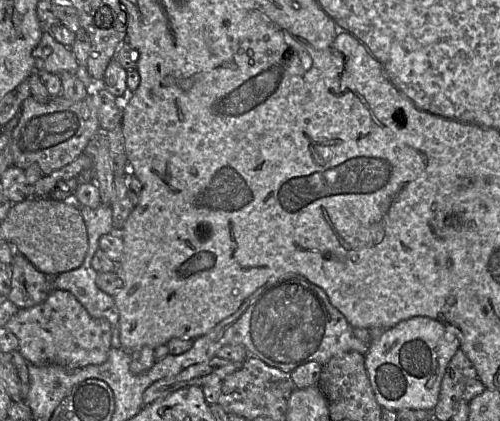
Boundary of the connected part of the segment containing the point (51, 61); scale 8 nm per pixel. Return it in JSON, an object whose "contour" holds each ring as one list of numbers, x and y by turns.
{"contour":[[44,29,41,40,32,54,35,59,35,70,39,74,41,71,59,76,64,71,81,74,81,68,70,48,56,41,49,29]]}

